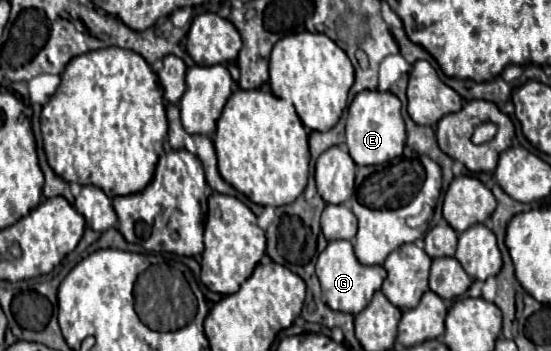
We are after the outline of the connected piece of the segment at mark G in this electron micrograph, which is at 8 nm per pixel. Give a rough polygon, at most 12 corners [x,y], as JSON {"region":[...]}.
{"region":[[329,241],[315,269],[325,303],[357,315],[387,277],[349,241]]}

